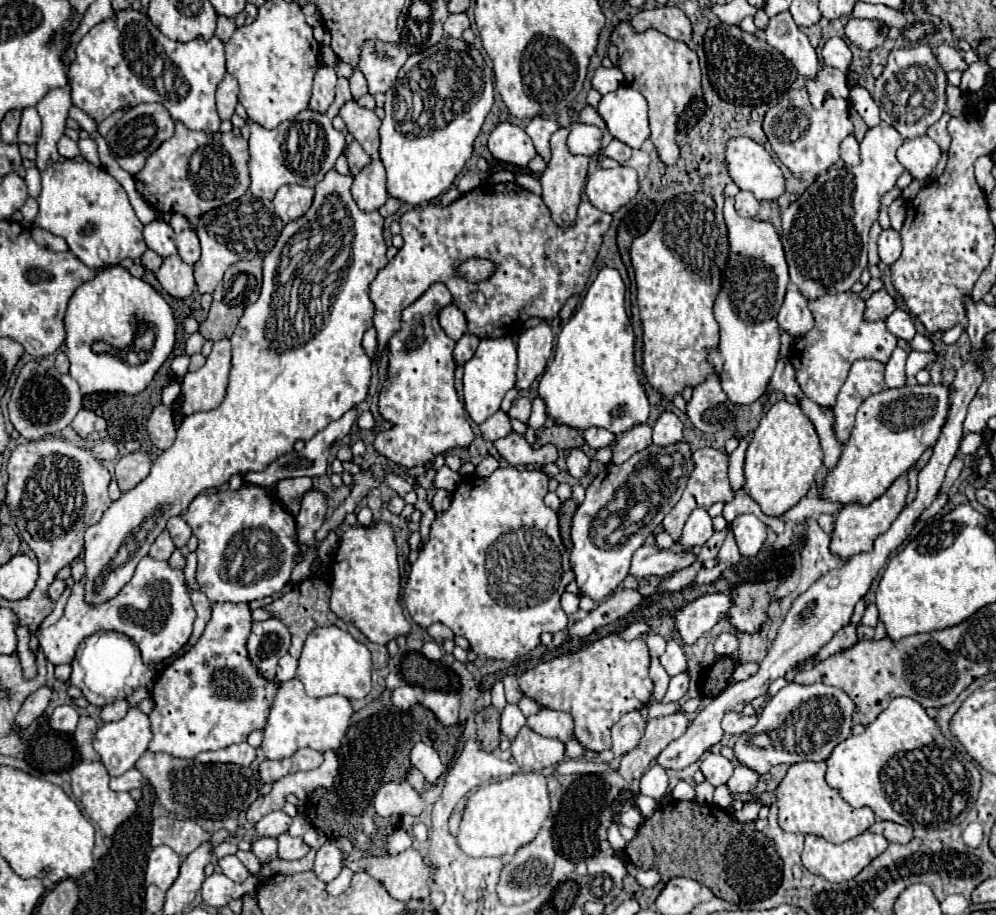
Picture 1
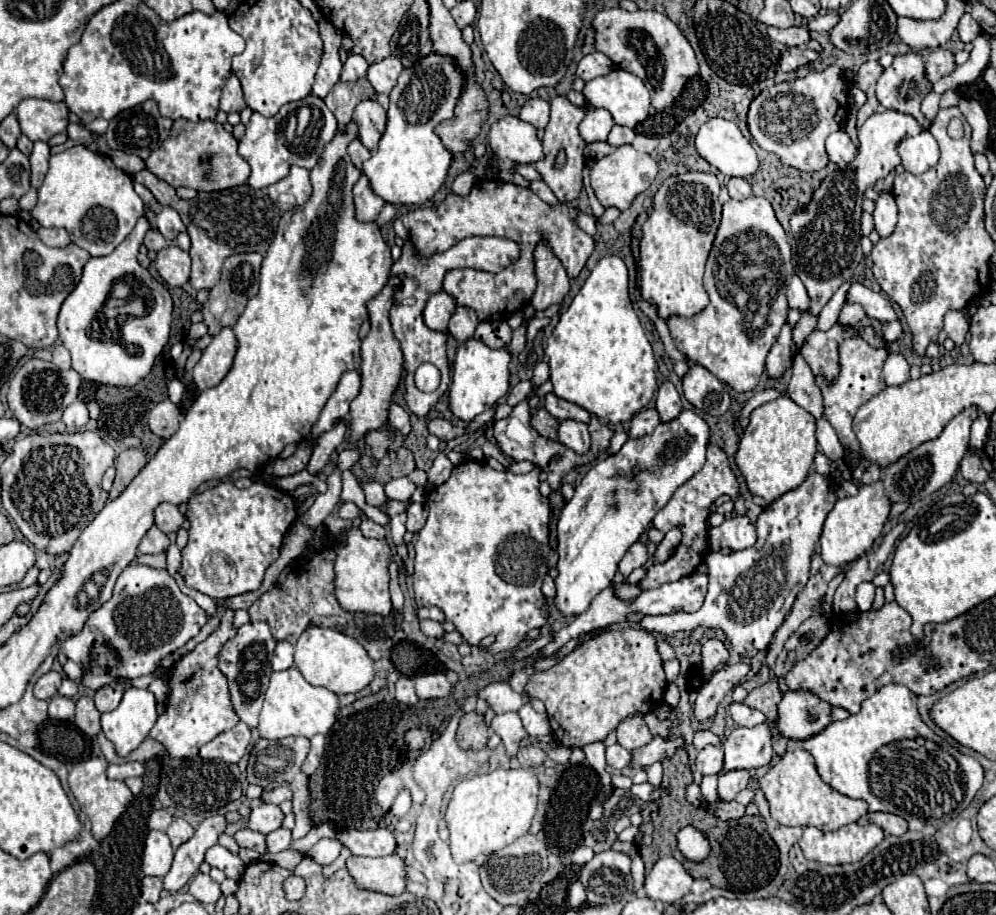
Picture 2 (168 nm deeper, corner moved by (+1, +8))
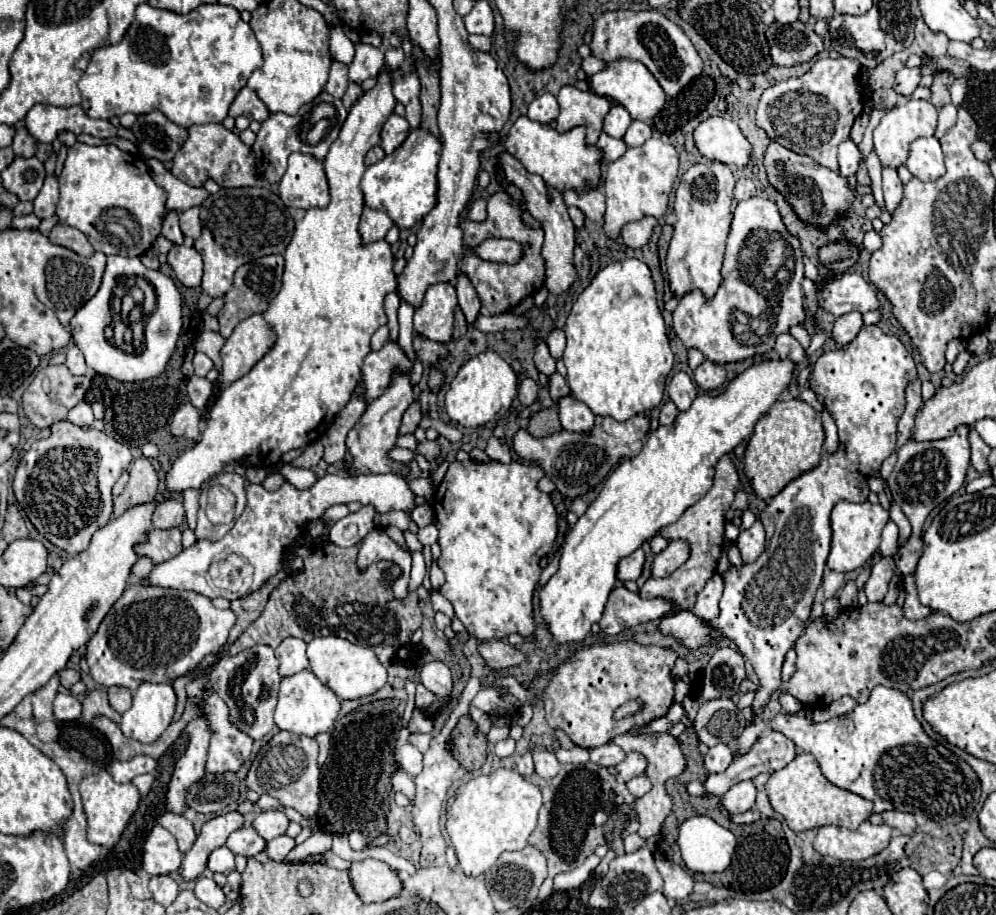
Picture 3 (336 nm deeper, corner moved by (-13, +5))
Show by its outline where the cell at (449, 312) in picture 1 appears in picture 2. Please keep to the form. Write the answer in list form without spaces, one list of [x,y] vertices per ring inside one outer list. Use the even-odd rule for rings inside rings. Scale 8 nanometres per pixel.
[[[438,291],[438,293],[430,295],[430,299],[426,301],[426,307],[422,311],[422,319],[424,319],[426,327],[430,327],[432,331],[446,333],[454,307],[456,307],[456,303],[448,293]]]

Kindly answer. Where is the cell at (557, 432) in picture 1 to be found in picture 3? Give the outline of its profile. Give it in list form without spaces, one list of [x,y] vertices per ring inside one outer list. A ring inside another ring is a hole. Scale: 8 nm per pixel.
[[[554,410],[536,412],[530,418],[530,424],[528,424],[528,432],[536,438],[544,438],[544,436],[556,434],[560,430],[562,430],[562,426],[560,426],[560,420],[558,420],[558,412],[554,412]]]

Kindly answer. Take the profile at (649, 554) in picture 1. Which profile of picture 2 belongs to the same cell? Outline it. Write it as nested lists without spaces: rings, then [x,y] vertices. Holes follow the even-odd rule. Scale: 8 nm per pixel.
[[[634,543],[634,545],[626,551],[626,555],[622,557],[622,561],[618,563],[618,573],[622,573],[624,577],[628,577],[634,569],[642,567],[642,565],[646,563],[646,559],[648,559],[646,547],[644,547],[642,543]]]

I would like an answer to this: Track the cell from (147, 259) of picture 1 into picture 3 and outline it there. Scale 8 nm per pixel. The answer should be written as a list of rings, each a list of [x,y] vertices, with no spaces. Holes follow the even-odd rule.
[[[170,212],[168,218],[164,218],[162,236],[168,238],[172,244],[182,244],[184,242],[184,236],[182,236],[180,226],[178,226],[178,214],[176,212]]]

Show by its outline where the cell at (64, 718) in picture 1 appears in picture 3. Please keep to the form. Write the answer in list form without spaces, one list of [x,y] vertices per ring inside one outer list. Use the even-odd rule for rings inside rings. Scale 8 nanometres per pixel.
[[[62,690],[54,700],[54,716],[56,716],[56,720],[72,722],[72,720],[78,720],[80,714],[82,714],[82,702],[74,694]]]

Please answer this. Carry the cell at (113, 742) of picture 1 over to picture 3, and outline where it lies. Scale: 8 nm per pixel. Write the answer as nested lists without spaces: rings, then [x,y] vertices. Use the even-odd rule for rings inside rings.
[[[140,684],[134,692],[134,704],[122,714],[120,730],[126,738],[152,744],[172,722],[176,694],[170,684]]]

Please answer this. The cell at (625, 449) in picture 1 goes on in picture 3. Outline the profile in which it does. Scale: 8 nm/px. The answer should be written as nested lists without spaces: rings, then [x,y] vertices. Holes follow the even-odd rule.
[[[666,402],[662,406],[662,410],[660,410],[658,422],[660,422],[660,426],[672,426],[674,420],[676,420],[676,416],[678,416],[678,408],[672,402]]]

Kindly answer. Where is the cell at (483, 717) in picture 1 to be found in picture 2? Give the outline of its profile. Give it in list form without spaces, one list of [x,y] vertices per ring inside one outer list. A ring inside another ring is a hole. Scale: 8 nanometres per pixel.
[[[466,713],[460,717],[460,725],[456,731],[456,741],[462,749],[480,751],[488,743],[488,727],[484,725],[484,717],[478,713]]]

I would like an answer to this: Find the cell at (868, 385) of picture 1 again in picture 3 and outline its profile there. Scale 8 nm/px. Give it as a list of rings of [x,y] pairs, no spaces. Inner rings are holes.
[[[864,326],[860,334],[848,346],[824,352],[814,364],[814,370],[810,376],[810,388],[818,396],[826,398],[824,406],[828,408],[828,412],[832,414],[838,426],[838,436],[840,436],[838,452],[822,454],[822,460],[814,470],[792,480],[778,496],[774,496],[768,502],[766,510],[760,514],[760,522],[766,528],[766,550],[752,564],[728,566],[724,574],[724,594],[720,598],[720,614],[712,618],[710,622],[706,622],[720,636],[730,638],[738,646],[742,656],[752,662],[760,678],[760,688],[756,690],[756,698],[752,704],[754,712],[760,712],[766,706],[770,694],[780,686],[780,668],[782,668],[784,656],[800,638],[810,618],[810,608],[812,608],[816,590],[822,582],[822,572],[830,554],[830,542],[832,542],[830,512],[842,500],[864,502],[868,498],[868,492],[870,492],[868,478],[894,452],[896,424],[906,404],[904,388],[912,378],[916,378],[916,366],[914,366],[910,352],[904,348],[904,344],[896,336],[884,334],[878,326]]]

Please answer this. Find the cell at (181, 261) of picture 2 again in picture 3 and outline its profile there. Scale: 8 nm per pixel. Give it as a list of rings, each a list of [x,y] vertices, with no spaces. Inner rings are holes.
[[[174,246],[168,252],[168,264],[174,270],[176,278],[184,286],[188,286],[188,288],[200,286],[200,280],[202,280],[202,256],[194,248]]]

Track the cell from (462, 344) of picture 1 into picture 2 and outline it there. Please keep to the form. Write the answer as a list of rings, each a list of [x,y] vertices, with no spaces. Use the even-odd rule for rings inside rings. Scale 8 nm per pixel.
[[[456,307],[454,309],[454,315],[450,319],[450,325],[448,325],[448,333],[452,337],[456,337],[458,343],[464,343],[468,341],[472,335],[474,335],[474,329],[478,325],[478,317],[476,313],[470,309],[470,307]]]

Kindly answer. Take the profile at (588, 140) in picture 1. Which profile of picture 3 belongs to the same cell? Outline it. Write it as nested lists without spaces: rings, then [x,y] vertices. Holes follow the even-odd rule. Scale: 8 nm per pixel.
[[[612,104],[610,112],[606,114],[604,118],[604,132],[612,138],[622,138],[630,126],[632,118],[628,114],[628,110],[624,106],[618,106],[618,104]]]

